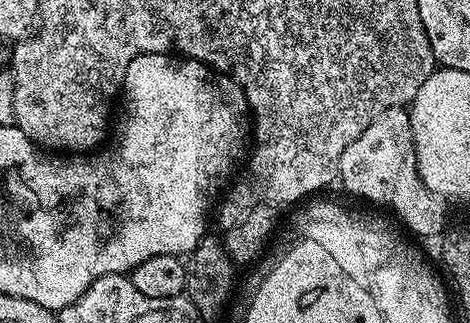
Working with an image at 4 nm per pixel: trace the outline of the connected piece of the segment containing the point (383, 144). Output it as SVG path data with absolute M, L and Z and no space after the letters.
M407 107L385 109L381 117L372 121L369 129L365 129L365 133L361 133L361 137L357 137L357 141L353 141L345 153L341 153L337 179L340 184L343 182L343 187L349 194L356 195L359 199L368 199L379 207L388 207L415 235L439 237L448 226L448 204L433 194L425 181L421 181L413 145L411 112Z

